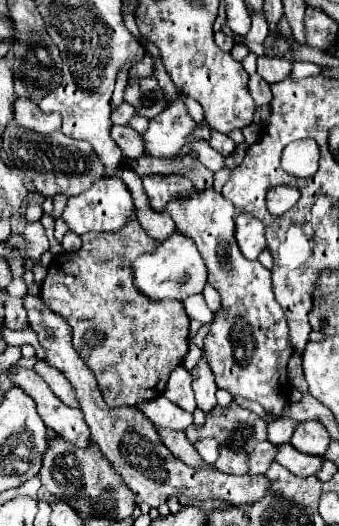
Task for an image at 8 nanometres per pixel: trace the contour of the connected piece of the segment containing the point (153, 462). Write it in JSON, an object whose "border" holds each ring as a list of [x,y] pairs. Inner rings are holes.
{"border":[[[26,294],[22,298],[22,304],[28,312],[30,328],[38,334],[40,346],[46,350],[46,362],[72,382],[76,388],[76,396],[80,400],[80,410],[84,412],[84,420],[90,426],[94,444],[102,450],[102,454],[112,462],[112,468],[122,476],[124,484],[136,494],[138,502],[146,502],[150,506],[158,506],[168,496],[186,496],[190,500],[212,500],[212,498],[226,498],[234,506],[252,504],[264,498],[268,494],[268,478],[264,474],[252,476],[234,476],[234,474],[220,474],[210,472],[202,468],[190,468],[184,462],[180,462],[176,456],[170,454],[166,446],[160,442],[160,434],[156,430],[156,424],[150,418],[144,418],[144,412],[136,406],[120,406],[110,408],[102,400],[100,386],[96,384],[96,376],[86,366],[86,362],[80,358],[76,348],[72,346],[72,328],[68,326],[66,318],[60,318],[60,314],[54,314],[44,306],[44,300],[34,294]]]}

